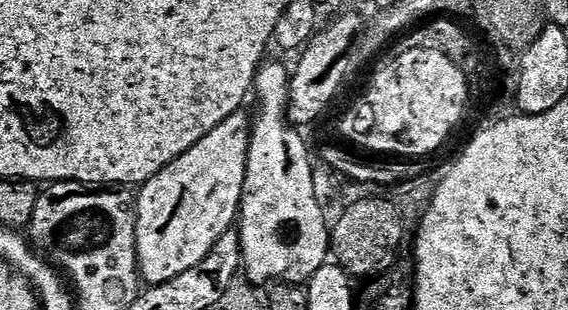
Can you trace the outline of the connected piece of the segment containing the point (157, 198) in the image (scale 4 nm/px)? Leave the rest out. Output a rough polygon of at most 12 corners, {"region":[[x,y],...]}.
{"region":[[240,108],[142,183],[144,283],[200,264],[243,199]]}

